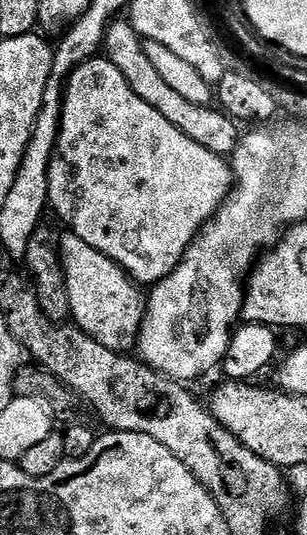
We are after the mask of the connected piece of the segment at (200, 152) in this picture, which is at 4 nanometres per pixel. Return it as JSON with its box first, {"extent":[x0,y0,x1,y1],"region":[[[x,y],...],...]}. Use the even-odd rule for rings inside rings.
{"extent":[47,55,233,287],"region":[[[96,55],[90,61],[81,63],[71,72],[63,90],[63,110],[61,111],[57,143],[49,167],[49,195],[47,200],[53,213],[55,209],[56,215],[67,224],[66,228],[70,232],[77,234],[81,239],[85,239],[85,243],[89,243],[89,247],[101,251],[101,255],[113,259],[113,263],[122,267],[132,281],[140,286],[150,287],[156,285],[161,279],[168,277],[183,261],[185,251],[195,242],[195,237],[199,234],[200,229],[222,207],[232,188],[233,174],[228,158],[213,155],[213,151],[205,151],[205,147],[193,143],[193,139],[189,139],[189,135],[177,131],[177,127],[173,127],[173,123],[169,123],[169,119],[161,116],[154,107],[149,107],[149,103],[145,103],[145,99],[133,95],[133,87],[129,87],[129,83],[125,83],[125,75],[121,75],[121,71],[117,71],[117,67],[113,67],[113,63],[108,61],[106,56]]]}

